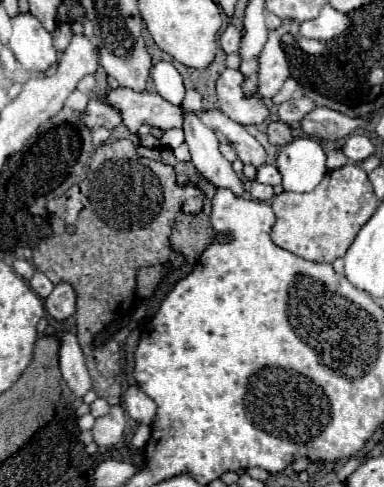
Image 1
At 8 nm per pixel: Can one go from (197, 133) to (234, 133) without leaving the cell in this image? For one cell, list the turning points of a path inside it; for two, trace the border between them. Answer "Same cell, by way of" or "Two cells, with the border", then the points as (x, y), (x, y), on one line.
Two cells, with the border (197, 113), (201, 122), (217, 136), (220, 144)

